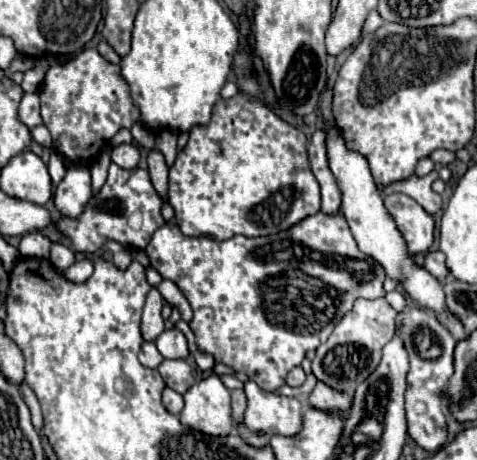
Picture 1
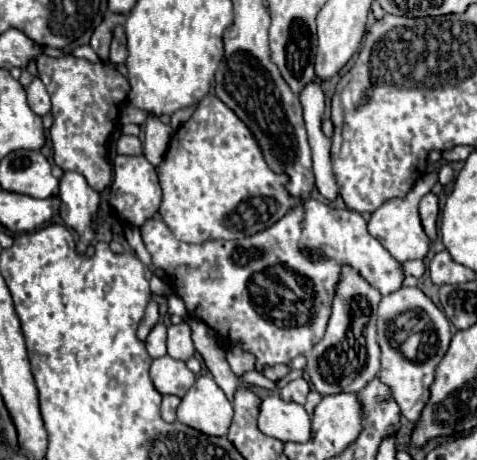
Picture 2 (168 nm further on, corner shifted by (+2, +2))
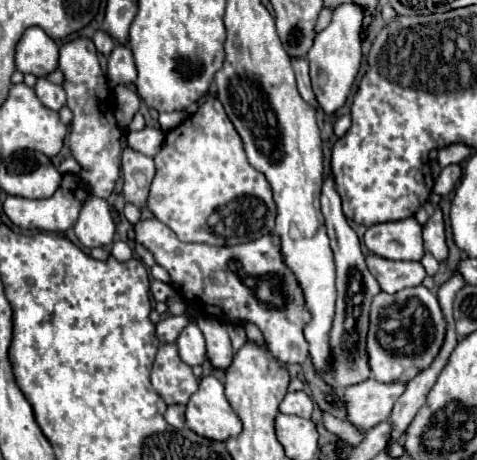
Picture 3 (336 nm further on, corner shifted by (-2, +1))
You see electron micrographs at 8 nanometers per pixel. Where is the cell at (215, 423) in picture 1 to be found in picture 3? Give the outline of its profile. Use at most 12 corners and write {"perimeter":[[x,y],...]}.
{"perimeter":[[214,375],[186,405],[186,425],[226,441],[242,421]]}

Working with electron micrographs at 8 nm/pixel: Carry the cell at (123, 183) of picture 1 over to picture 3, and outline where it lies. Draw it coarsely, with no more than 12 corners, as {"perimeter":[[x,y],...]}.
{"perimeter":[[134,149],[122,153],[124,199],[146,207],[154,161]]}

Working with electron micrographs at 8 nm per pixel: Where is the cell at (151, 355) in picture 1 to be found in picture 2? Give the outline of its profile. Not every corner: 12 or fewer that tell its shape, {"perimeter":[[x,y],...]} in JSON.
{"perimeter":[[152,326],[146,350],[152,358],[166,354],[166,326]]}

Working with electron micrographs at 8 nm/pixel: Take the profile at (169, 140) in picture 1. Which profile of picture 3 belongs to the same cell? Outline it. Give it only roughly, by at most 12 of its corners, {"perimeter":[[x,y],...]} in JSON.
{"perimeter":[[160,113],[162,131],[176,127],[184,119],[182,113]]}

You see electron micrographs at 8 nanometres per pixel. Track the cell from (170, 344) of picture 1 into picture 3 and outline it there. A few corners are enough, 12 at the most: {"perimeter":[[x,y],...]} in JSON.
{"perimeter":[[190,321],[176,339],[178,355],[190,367],[206,361],[202,331]]}

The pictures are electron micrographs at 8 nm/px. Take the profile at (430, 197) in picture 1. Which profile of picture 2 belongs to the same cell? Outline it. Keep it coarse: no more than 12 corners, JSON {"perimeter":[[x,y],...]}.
{"perimeter":[[430,192],[420,202],[422,228],[436,240],[438,198]]}

